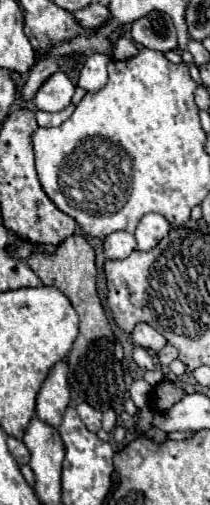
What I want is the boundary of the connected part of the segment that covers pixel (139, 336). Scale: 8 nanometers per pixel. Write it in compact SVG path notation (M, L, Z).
M146 322L136 324L134 330L132 330L132 334L130 334L130 338L132 338L132 342L136 346L142 346L142 348L152 350L152 352L162 350L162 346L166 344L164 336L158 330L154 330L150 324L146 324Z

